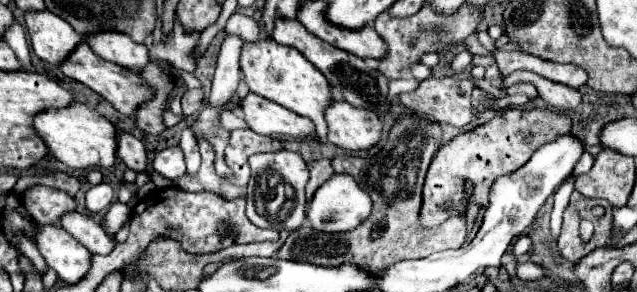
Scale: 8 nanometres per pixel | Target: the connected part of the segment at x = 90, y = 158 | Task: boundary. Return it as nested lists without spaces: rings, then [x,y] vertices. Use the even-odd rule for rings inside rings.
[[[71,102],[65,108],[47,108],[43,112],[37,112],[33,116],[33,128],[37,136],[47,144],[49,152],[69,168],[109,168],[115,162],[115,126],[105,116],[99,116],[81,102]]]

